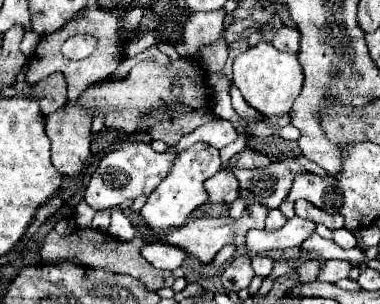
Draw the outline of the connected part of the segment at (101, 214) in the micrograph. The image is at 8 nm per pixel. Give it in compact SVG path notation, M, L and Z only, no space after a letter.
M97 211L95 213L95 219L93 219L93 229L95 231L105 233L109 229L109 223L111 223L111 213L109 211Z

